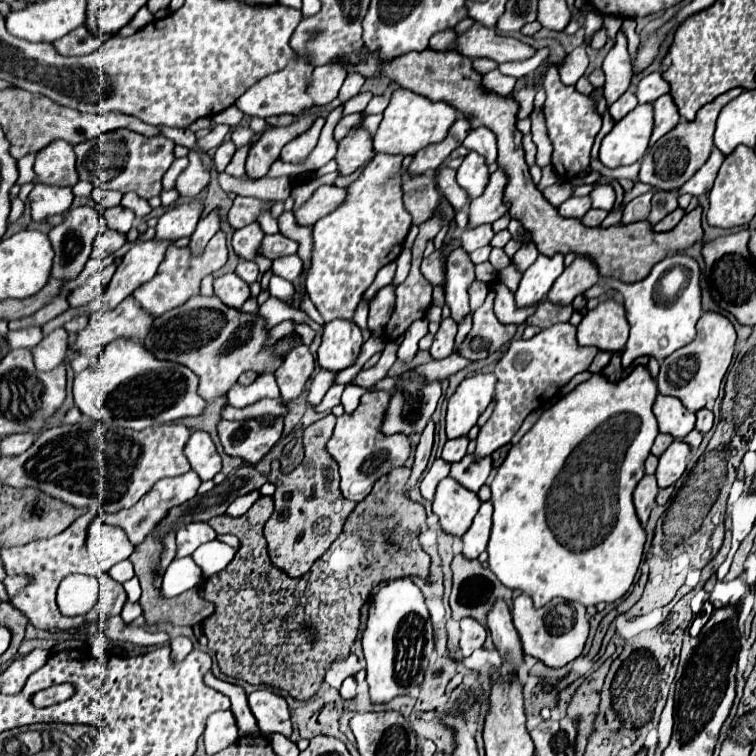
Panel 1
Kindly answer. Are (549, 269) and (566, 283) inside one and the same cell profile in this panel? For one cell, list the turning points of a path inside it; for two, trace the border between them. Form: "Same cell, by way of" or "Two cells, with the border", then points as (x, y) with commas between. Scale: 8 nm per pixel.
Two cells, with the border (546, 299), (548, 291), (550, 291), (550, 289), (552, 288), (554, 281), (556, 281), (556, 279), (558, 279), (558, 277), (564, 272), (565, 267)

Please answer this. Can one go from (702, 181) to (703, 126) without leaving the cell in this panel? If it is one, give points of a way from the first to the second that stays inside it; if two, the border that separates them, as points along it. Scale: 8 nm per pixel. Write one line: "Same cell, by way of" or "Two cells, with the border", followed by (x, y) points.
Two cells, with the border (676, 192), (679, 188), (682, 188), (682, 185), (685, 185), (702, 168), (702, 165), (706, 163), (708, 157), (710, 157), (712, 149), (715, 146)

